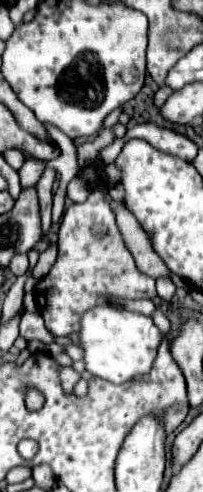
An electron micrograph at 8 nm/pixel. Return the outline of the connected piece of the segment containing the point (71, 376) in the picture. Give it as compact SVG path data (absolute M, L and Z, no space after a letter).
M60 368L60 380L62 380L64 394L72 394L76 382L80 380L80 374L74 368Z

